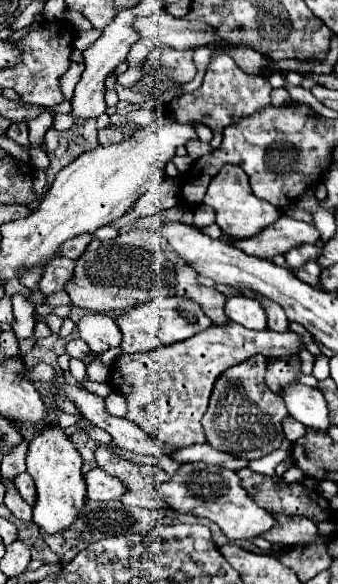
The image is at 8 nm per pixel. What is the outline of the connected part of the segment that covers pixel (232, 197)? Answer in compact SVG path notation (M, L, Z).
M225 165L209 183L207 187L207 195L203 199L205 205L213 207L217 213L217 225L223 231L225 239L247 239L257 235L263 227L275 223L279 219L279 211L277 207L273 207L271 203L257 199L253 195L253 191L249 189L249 177L241 167L235 165Z

